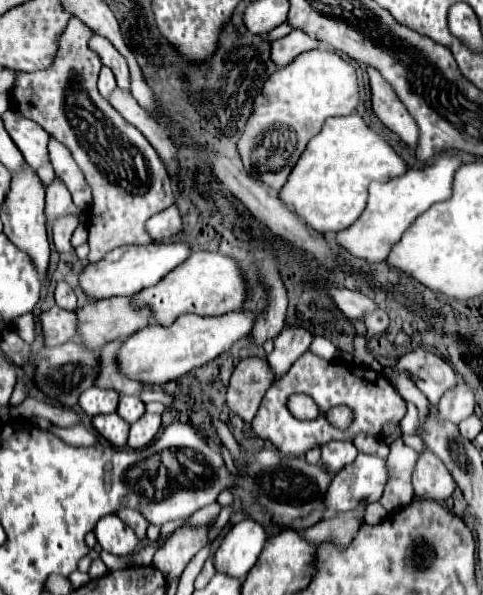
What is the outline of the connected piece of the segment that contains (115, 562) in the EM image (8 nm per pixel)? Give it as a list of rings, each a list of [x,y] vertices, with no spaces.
[[[102,550],[100,557],[104,564],[107,566],[108,570],[111,572],[127,568],[131,565],[130,555],[119,557]]]

